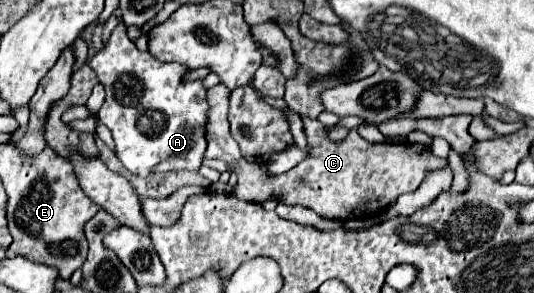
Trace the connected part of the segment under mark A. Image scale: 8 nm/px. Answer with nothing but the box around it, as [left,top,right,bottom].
[89,23,207,175]

